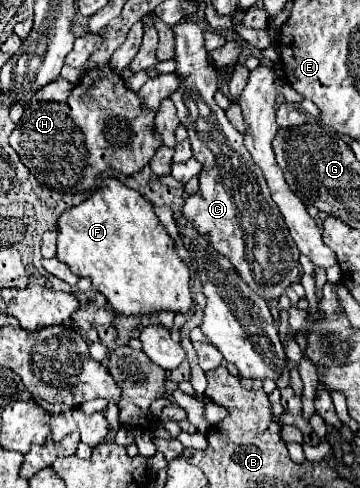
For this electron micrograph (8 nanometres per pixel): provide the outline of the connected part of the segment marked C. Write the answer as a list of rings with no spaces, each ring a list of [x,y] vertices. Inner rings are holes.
[[[184,17],[172,27],[172,31],[176,41],[174,73],[178,75],[180,85],[170,99],[178,111],[180,123],[190,135],[196,161],[204,165],[202,173],[198,175],[200,191],[186,199],[184,215],[202,235],[208,237],[216,251],[232,261],[240,277],[260,297],[266,301],[278,299],[300,275],[298,247],[294,247],[294,253],[290,253],[288,243],[294,245],[294,241],[290,239],[280,209],[268,205],[272,197],[260,167],[246,151],[244,137],[232,127],[224,111],[214,103],[214,93],[220,87],[220,79],[208,59],[200,23],[192,17]]]

